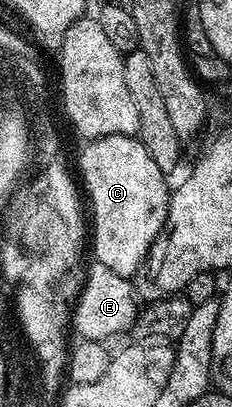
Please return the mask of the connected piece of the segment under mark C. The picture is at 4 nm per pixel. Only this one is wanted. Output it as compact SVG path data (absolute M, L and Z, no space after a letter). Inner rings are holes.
M112 135L111 137L99 137L91 140L82 149L78 157L78 169L82 172L81 184L84 193L90 196L88 209L94 212L94 229L92 225L92 241L94 237L94 258L97 264L108 267L108 271L116 271L116 275L133 278L146 260L152 243L160 235L160 231L166 222L168 207L170 206L171 186L166 186L167 174L156 167L152 155L142 146L137 136L125 137L124 135Z

